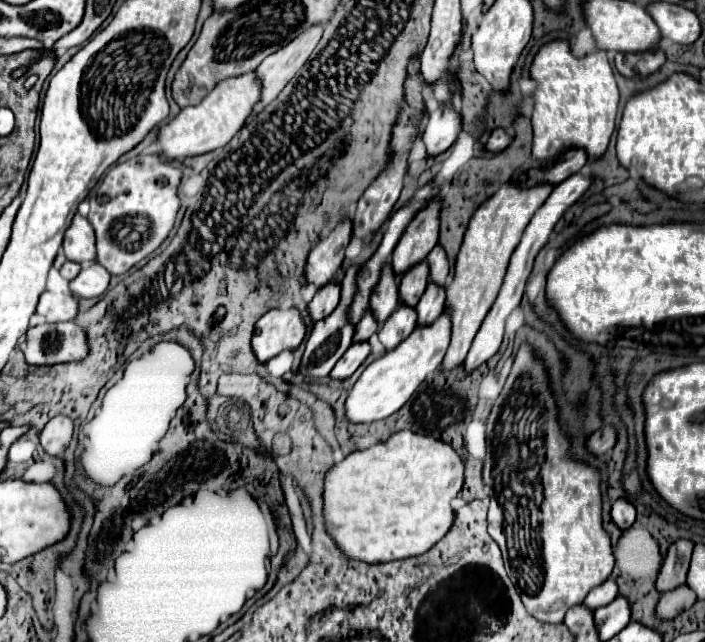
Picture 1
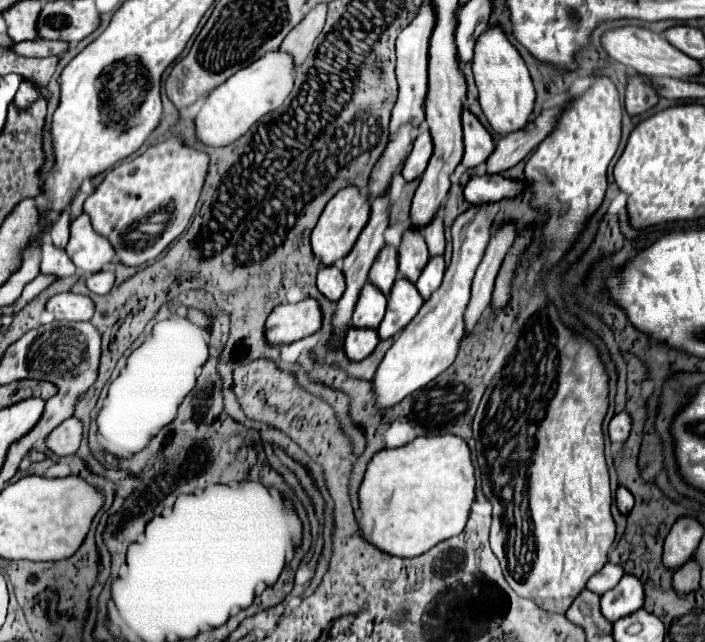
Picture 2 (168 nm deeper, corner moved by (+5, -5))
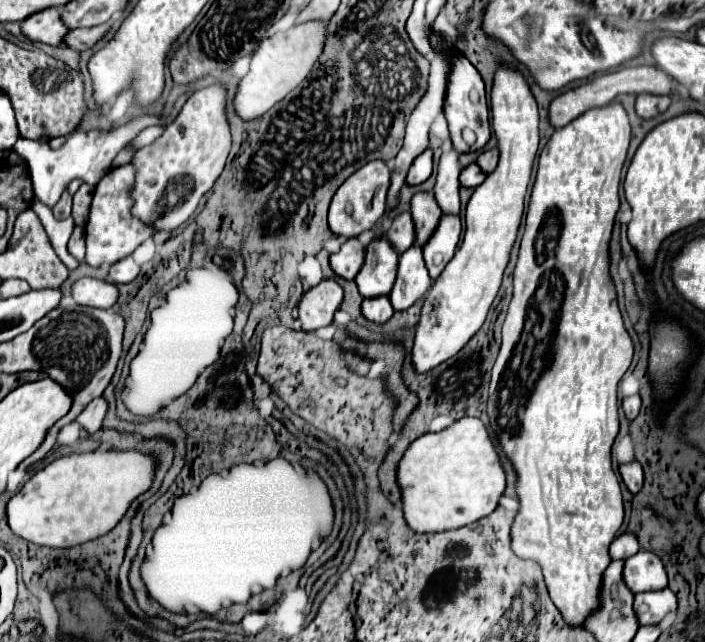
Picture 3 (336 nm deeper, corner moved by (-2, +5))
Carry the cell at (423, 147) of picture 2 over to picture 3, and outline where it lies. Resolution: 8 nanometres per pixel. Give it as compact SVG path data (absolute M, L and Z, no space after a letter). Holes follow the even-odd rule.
M428 149L412 163L406 175L406 185L420 185L430 177L430 173L432 173L432 151Z

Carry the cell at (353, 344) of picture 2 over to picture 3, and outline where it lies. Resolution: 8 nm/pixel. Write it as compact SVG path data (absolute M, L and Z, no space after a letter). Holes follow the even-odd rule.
M388 295L384 297L372 297L372 299L364 299L362 301L362 313L368 321L376 321L376 323L384 323L392 317L394 309L390 305Z

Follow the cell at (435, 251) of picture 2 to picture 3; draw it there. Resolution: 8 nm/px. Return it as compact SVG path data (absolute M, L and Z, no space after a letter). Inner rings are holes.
M448 149L440 157L438 165L438 181L434 187L436 201L442 209L442 213L458 213L460 211L460 197L458 197L458 175L460 175L460 163L458 163L458 151Z

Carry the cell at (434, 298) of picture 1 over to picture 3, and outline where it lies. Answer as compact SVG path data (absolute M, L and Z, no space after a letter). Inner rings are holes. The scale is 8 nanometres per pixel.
M442 215L438 227L422 245L424 261L432 279L438 279L438 275L448 265L448 261L454 257L460 233L462 233L460 215Z

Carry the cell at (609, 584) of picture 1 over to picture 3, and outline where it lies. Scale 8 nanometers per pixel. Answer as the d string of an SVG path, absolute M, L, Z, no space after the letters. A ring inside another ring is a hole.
M624 531L624 533L618 535L618 537L614 539L614 543L610 545L610 555L612 555L612 559L628 559L628 557L632 557L638 549L640 549L640 545L638 545L636 535L634 535L632 531Z

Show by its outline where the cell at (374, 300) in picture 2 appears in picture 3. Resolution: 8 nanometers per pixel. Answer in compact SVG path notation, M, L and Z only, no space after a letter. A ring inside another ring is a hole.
M386 235L376 237L368 243L366 261L354 279L364 299L388 295L392 291L392 285L396 281L398 259L400 255L392 247L392 243L388 243Z

